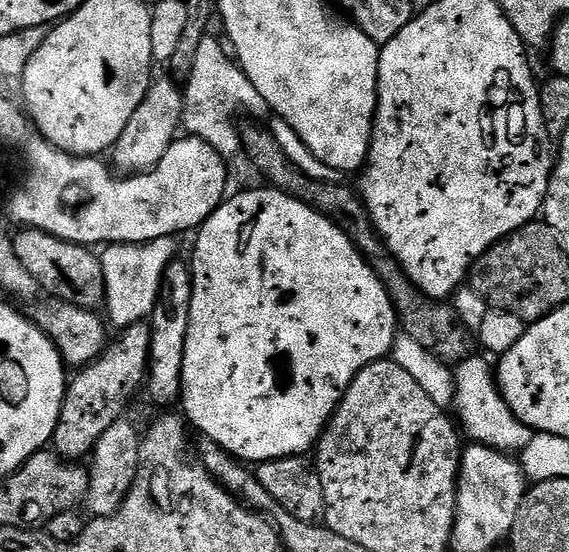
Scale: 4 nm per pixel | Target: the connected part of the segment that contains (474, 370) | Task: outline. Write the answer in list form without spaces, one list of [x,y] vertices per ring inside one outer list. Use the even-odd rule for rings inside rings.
[[[472,356],[454,367],[453,410],[457,415],[458,425],[466,437],[467,434],[471,437],[472,443],[504,452],[522,452],[529,444],[533,431],[521,420],[517,420],[515,413],[509,408],[509,404],[505,404],[505,400],[499,395],[496,371],[493,369],[492,363],[490,366],[486,362],[488,359],[483,358]],[[457,413],[459,413],[459,418]]]

